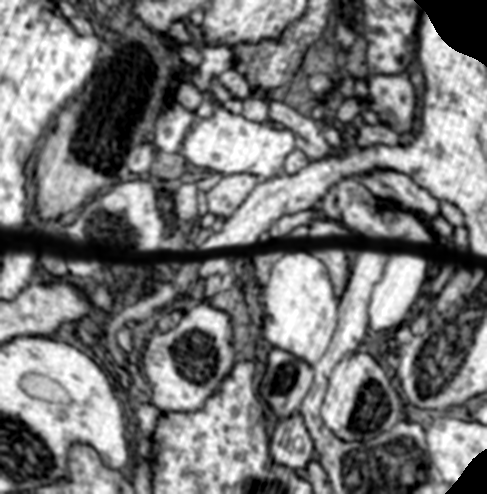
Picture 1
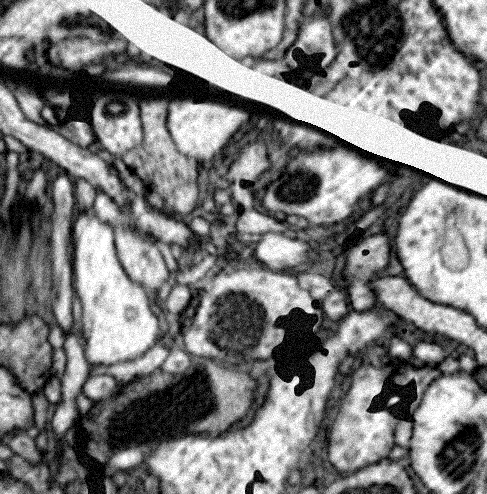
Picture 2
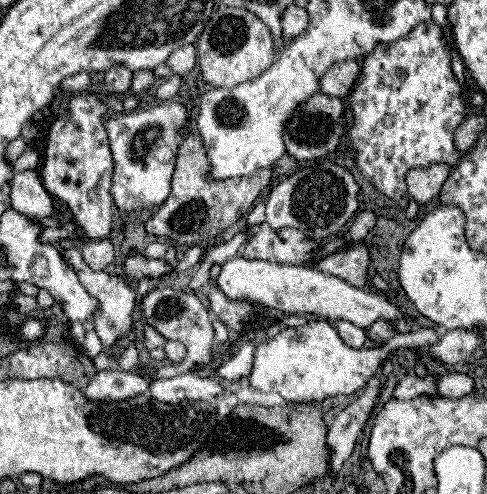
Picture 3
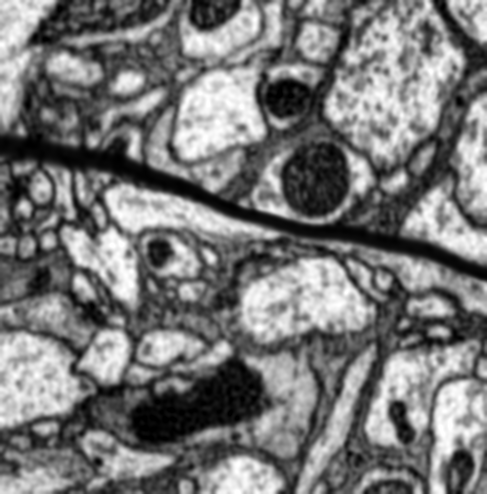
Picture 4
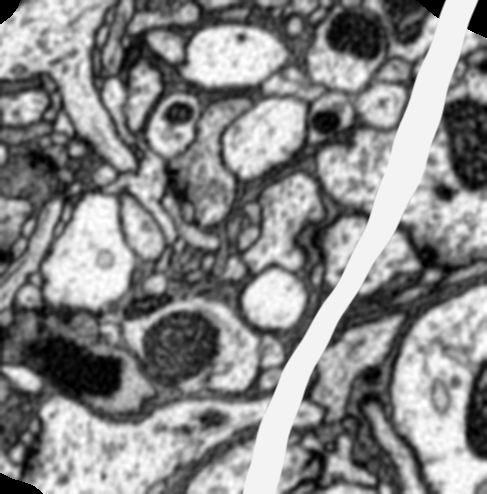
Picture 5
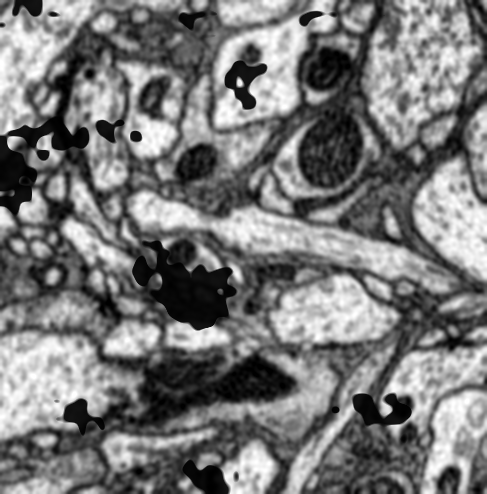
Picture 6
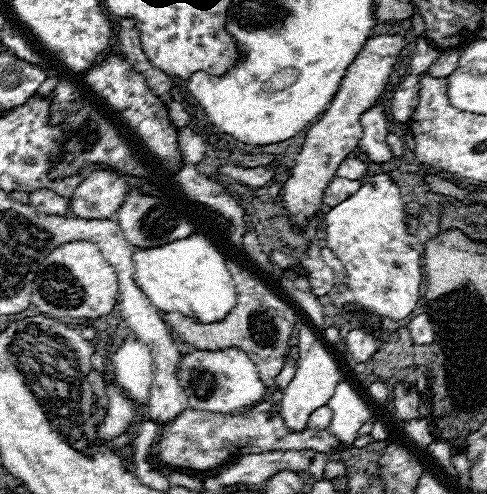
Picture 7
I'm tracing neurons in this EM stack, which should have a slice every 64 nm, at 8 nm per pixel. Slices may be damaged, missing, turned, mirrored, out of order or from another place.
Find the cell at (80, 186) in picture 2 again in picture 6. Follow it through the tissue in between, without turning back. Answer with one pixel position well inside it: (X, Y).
(113, 207)

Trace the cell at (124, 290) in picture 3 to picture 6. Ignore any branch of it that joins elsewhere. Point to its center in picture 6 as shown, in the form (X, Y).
(83, 204)

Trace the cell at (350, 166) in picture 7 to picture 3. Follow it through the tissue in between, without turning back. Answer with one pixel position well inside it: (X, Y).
(380, 331)

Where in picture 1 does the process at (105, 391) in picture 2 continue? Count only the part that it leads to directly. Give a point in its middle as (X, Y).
(188, 97)

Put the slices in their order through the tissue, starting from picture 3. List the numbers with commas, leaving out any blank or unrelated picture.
3, 6, 4, 7, 1, 2, 5

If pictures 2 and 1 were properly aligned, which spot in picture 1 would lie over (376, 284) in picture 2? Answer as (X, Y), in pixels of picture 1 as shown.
(49, 309)

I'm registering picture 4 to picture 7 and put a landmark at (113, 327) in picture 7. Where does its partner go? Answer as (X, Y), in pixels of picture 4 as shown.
(164, 56)

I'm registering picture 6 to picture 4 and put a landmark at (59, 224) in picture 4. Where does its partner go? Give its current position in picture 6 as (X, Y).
(68, 225)

